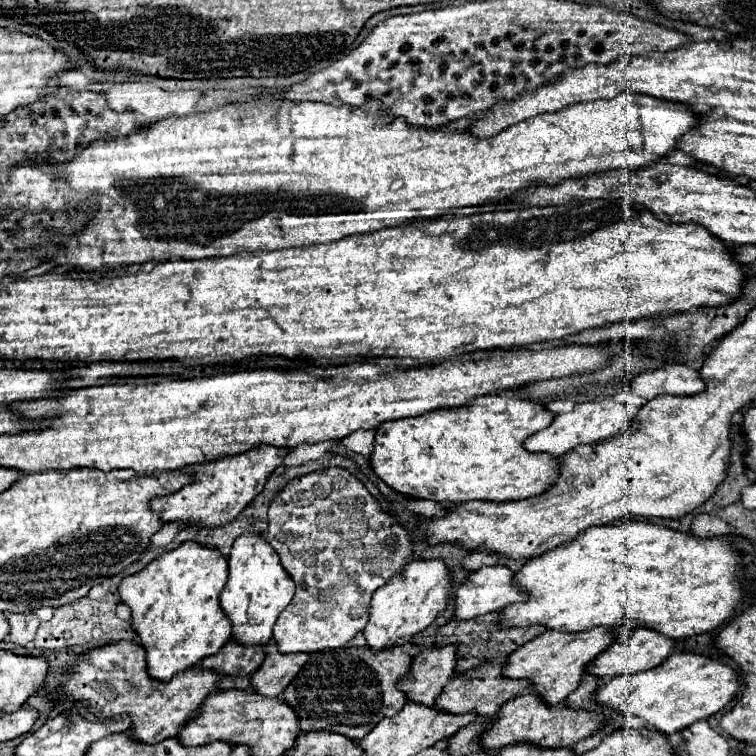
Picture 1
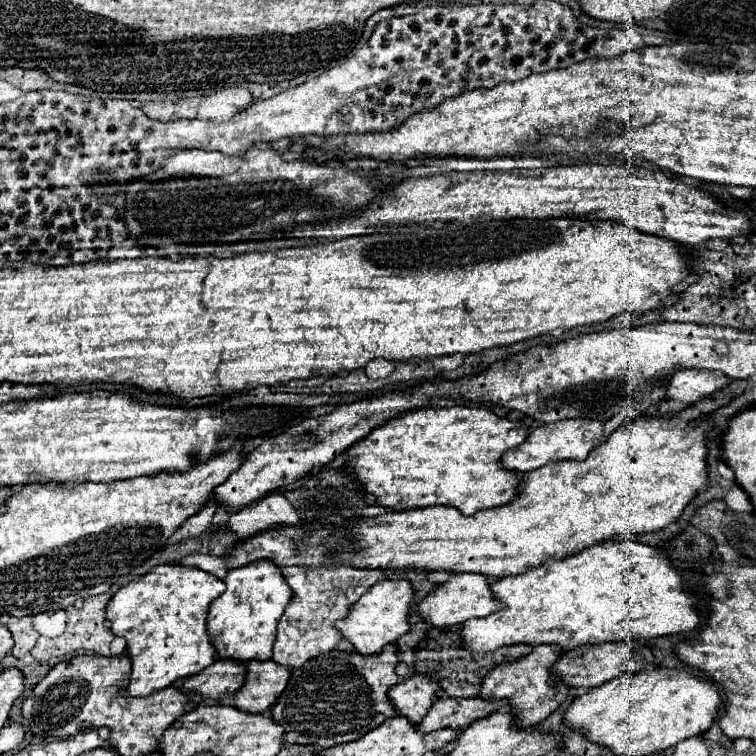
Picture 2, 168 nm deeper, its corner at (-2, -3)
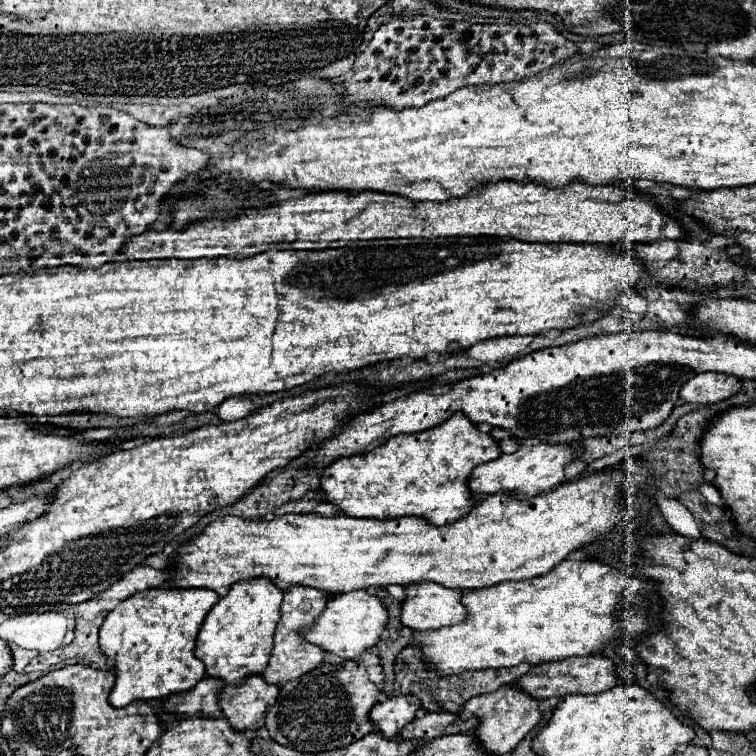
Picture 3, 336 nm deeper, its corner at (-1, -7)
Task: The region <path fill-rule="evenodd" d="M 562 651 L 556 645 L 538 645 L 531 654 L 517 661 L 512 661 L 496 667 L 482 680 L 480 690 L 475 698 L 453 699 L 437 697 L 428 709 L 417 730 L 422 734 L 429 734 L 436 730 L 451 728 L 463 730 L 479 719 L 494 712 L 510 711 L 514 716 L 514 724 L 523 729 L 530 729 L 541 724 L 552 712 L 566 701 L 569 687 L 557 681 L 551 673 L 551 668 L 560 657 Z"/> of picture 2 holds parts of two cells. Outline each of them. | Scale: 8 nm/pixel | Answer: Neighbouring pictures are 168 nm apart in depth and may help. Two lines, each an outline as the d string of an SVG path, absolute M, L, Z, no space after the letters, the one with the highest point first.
M538 645L531 654L517 661L496 667L482 680L477 697L482 700L505 699L509 703L509 711L514 716L514 724L523 729L530 729L541 724L552 712L566 701L569 687L557 681L551 668L560 657L562 651L556 645Z
M437 697L437 700L428 709L417 730L422 734L429 734L436 730L451 728L463 730L479 719L494 712L509 711L509 703L505 699L482 700L480 697L453 699Z

